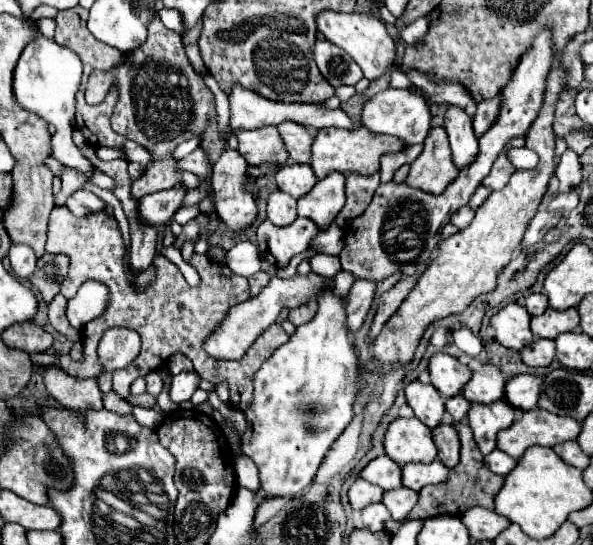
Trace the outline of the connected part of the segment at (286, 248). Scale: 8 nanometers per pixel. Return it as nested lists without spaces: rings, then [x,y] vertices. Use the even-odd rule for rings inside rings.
[[[298,217],[296,223],[288,227],[276,227],[266,219],[258,225],[258,249],[274,267],[286,267],[294,255],[308,249],[308,241],[316,231],[316,223],[304,217]]]

